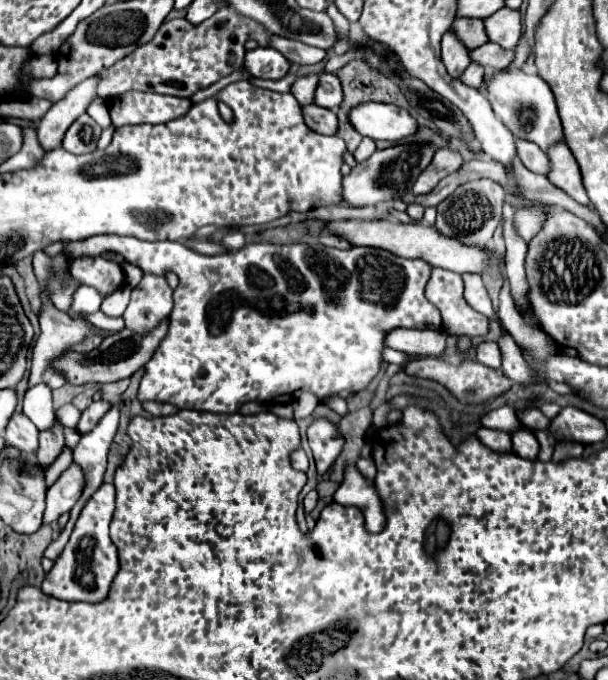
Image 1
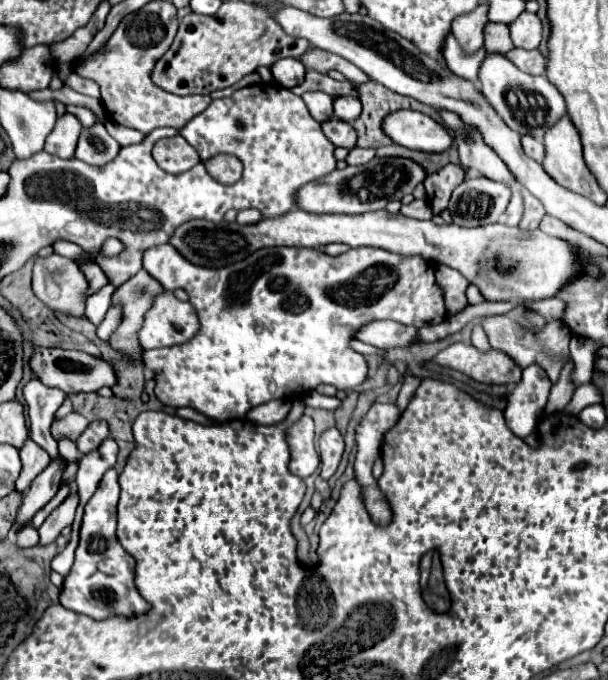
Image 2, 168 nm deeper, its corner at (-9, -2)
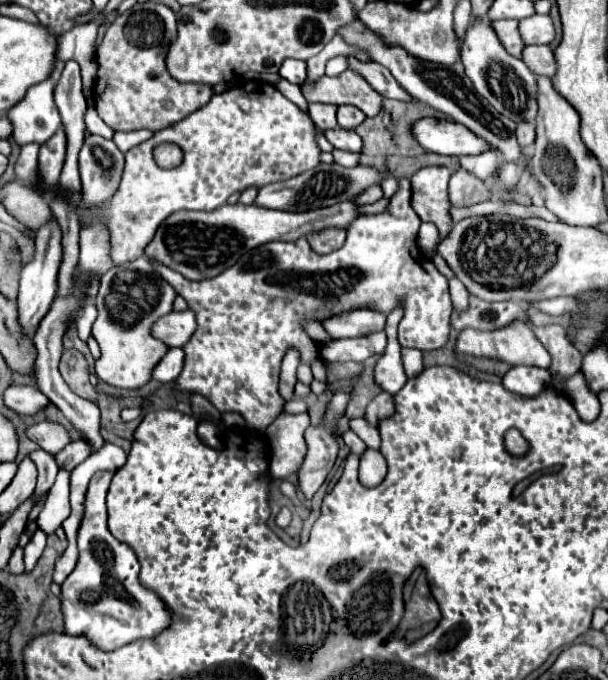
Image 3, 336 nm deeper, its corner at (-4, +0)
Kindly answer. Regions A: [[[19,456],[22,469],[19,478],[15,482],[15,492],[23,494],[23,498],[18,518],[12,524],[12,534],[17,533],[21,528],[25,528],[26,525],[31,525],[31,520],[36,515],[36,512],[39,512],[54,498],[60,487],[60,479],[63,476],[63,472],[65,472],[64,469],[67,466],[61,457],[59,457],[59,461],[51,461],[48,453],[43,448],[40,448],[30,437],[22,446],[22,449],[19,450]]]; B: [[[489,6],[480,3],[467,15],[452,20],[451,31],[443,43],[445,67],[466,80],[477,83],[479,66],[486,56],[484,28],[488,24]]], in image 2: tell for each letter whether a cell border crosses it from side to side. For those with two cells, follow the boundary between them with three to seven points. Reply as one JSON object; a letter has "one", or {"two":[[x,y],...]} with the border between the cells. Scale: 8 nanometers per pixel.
{"A":{"two":[[50,460],[31,482],[24,494]]},"B":{"two":[[451,30],[459,45],[466,52],[473,52],[480,46],[482,47]]}}

